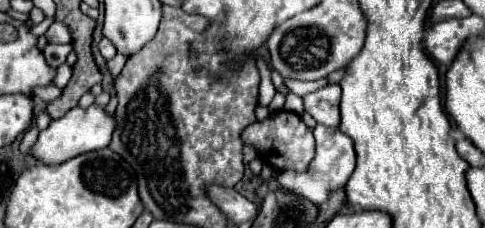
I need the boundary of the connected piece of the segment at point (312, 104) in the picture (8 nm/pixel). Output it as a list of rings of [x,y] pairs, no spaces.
[[[328,84],[312,94],[304,96],[306,112],[324,126],[336,128],[340,124],[340,86]]]

